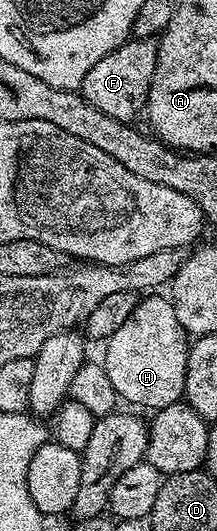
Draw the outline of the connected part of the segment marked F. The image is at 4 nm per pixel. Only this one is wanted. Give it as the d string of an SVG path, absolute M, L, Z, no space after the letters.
M133 37L119 45L119 49L107 53L107 57L91 65L87 77L83 77L81 82L80 95L91 105L95 105L95 109L107 113L107 117L115 117L124 123L136 120L136 115L140 111L142 114L149 102L149 86L157 64L157 44L156 38Z

